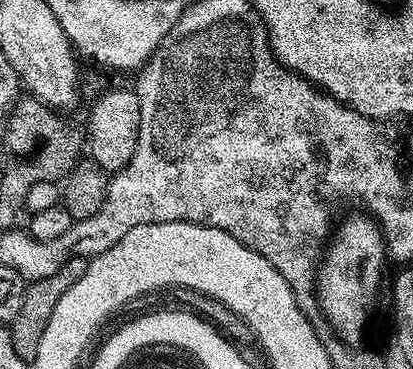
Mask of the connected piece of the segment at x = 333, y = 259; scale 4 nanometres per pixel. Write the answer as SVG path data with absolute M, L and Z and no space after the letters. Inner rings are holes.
M363 215L350 216L339 228L337 225L333 229L318 265L316 277L316 291L322 319L333 326L338 339L347 342L353 341L353 336L360 335L369 326L370 319L374 316L374 307L378 304L378 295L382 292L382 275L386 272L386 264L388 265L386 237L383 236L382 229L372 215Z

